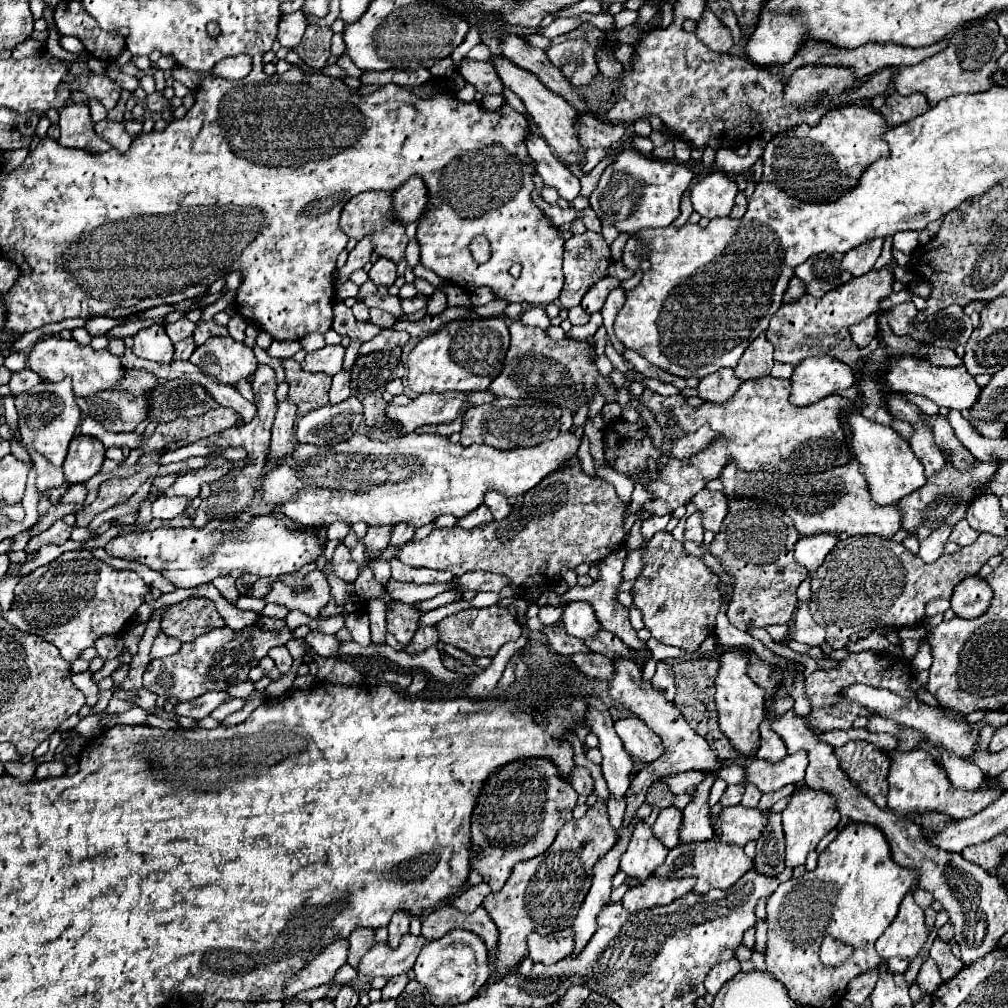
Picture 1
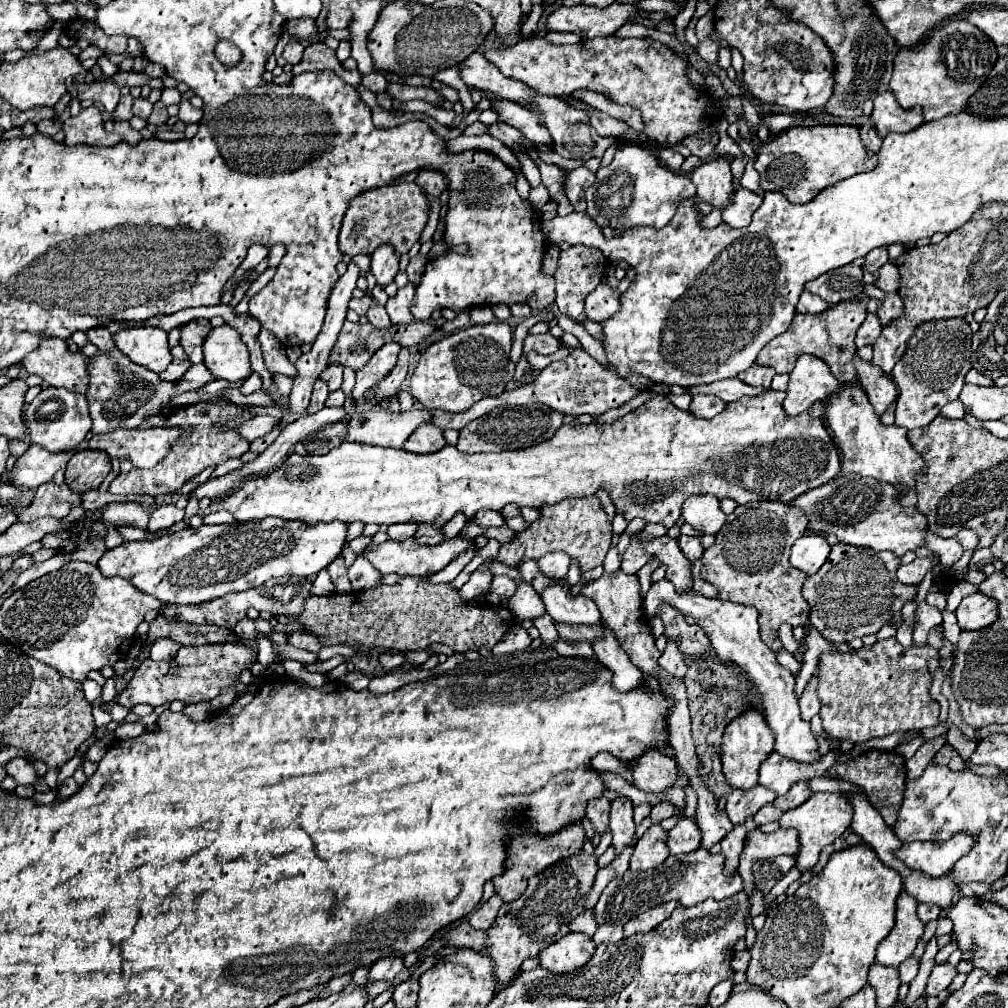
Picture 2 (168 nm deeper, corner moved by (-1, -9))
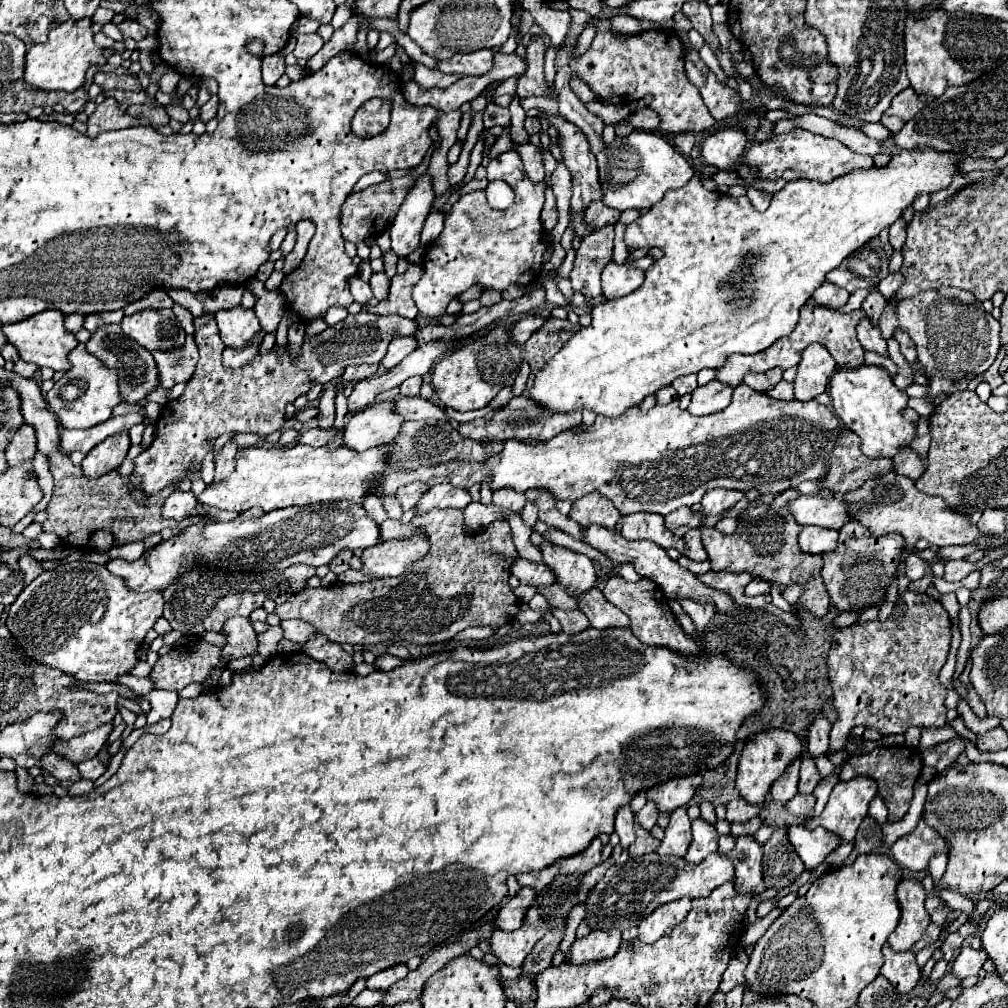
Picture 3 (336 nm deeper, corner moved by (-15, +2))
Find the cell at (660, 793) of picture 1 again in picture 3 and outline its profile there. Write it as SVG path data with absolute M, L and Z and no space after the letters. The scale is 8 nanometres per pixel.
M646 803L646 805L636 813L638 825L640 825L642 829L646 829L646 831L650 831L650 829L656 825L656 819L658 819L658 815L656 815L656 807L652 807L652 803Z

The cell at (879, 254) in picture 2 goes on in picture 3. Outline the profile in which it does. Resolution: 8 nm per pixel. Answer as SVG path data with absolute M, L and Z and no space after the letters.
M900 217L896 223L890 225L890 245L892 249L902 249L906 241L906 221Z

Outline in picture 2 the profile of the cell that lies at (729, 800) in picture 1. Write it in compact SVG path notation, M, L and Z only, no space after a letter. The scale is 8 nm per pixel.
M744 820L742 824L736 824L720 842L722 854L726 858L726 874L734 874L738 870L738 854L742 852L742 840L746 838L748 830L756 828L754 820Z

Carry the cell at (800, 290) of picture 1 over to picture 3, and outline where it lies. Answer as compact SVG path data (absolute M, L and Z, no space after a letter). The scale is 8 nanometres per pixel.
M828 281L822 283L822 285L814 291L814 295L812 295L812 299L814 299L818 305L830 307L830 309L840 309L840 307L844 307L846 301L848 301L848 297L850 297L848 291L844 291L844 289L838 287L838 285L832 285L832 283L828 283Z

